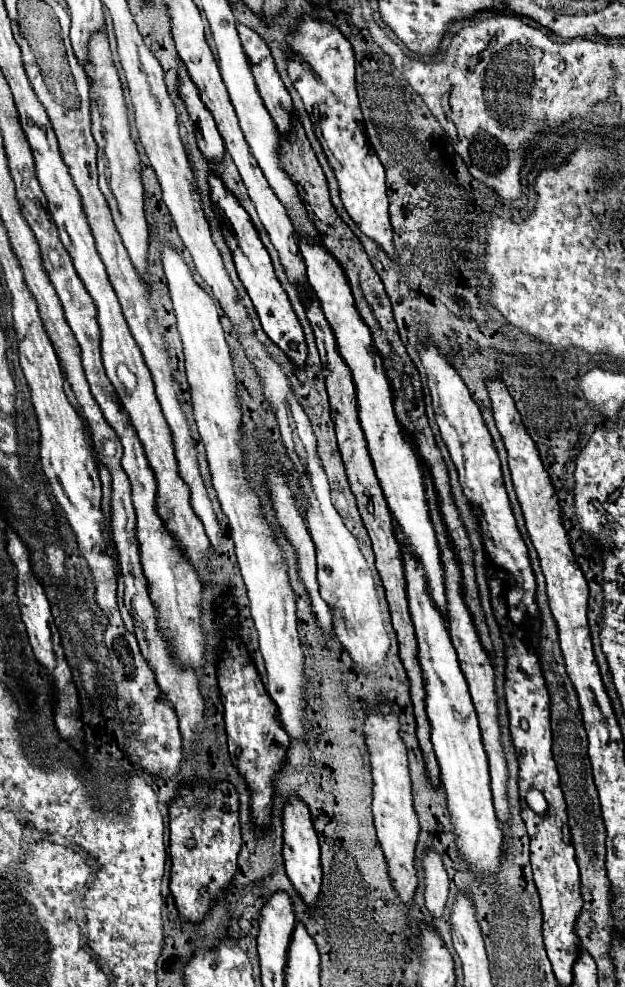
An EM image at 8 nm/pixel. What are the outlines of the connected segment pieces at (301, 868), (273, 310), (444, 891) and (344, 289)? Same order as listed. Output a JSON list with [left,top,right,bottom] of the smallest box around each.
[[282,798,322,906],[208,172,308,366],[424,846,448,916],[300,242,446,618]]

